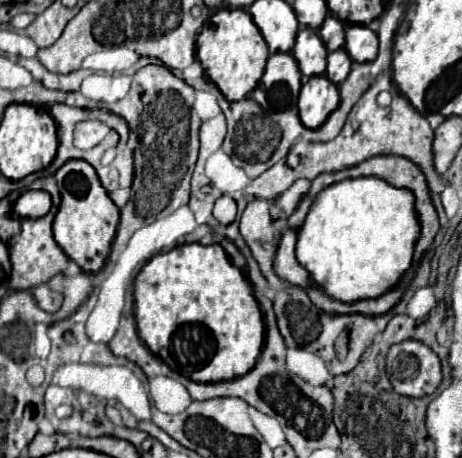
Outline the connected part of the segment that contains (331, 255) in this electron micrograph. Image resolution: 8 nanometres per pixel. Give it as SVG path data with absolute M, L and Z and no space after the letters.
M357 177L357 179L345 179L345 181L339 181L339 183L333 183L331 187L323 189L319 193L319 197L313 201L311 205L311 211L307 213L307 219L305 223L299 227L297 231L297 261L309 271L311 275L311 281L317 289L321 289L327 297L331 299L337 299L341 303L357 303L357 301L363 301L363 299L377 299L381 297L383 293L387 293L391 287L395 287L395 283L401 279L401 275L409 269L411 265L411 257L413 257L413 245L419 237L419 221L417 221L417 213L415 213L415 197L411 191L407 189L397 189L393 185L389 185L387 181L383 179L377 179L377 177Z

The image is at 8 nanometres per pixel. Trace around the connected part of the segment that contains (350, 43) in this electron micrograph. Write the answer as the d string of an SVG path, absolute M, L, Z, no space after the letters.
M351 25L345 31L345 35L347 35L345 51L351 55L353 61L367 63L377 57L377 35L369 27Z

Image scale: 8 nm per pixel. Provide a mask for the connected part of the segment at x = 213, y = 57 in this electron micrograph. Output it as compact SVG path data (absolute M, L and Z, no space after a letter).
M219 9L207 19L197 37L197 59L227 101L241 101L257 87L267 57L267 43L259 35L251 15L243 9Z

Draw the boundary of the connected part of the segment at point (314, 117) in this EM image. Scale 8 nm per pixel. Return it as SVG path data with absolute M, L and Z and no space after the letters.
M317 75L309 79L299 93L299 117L301 123L309 129L319 129L327 117L337 109L339 93L337 85L333 85L325 75Z

